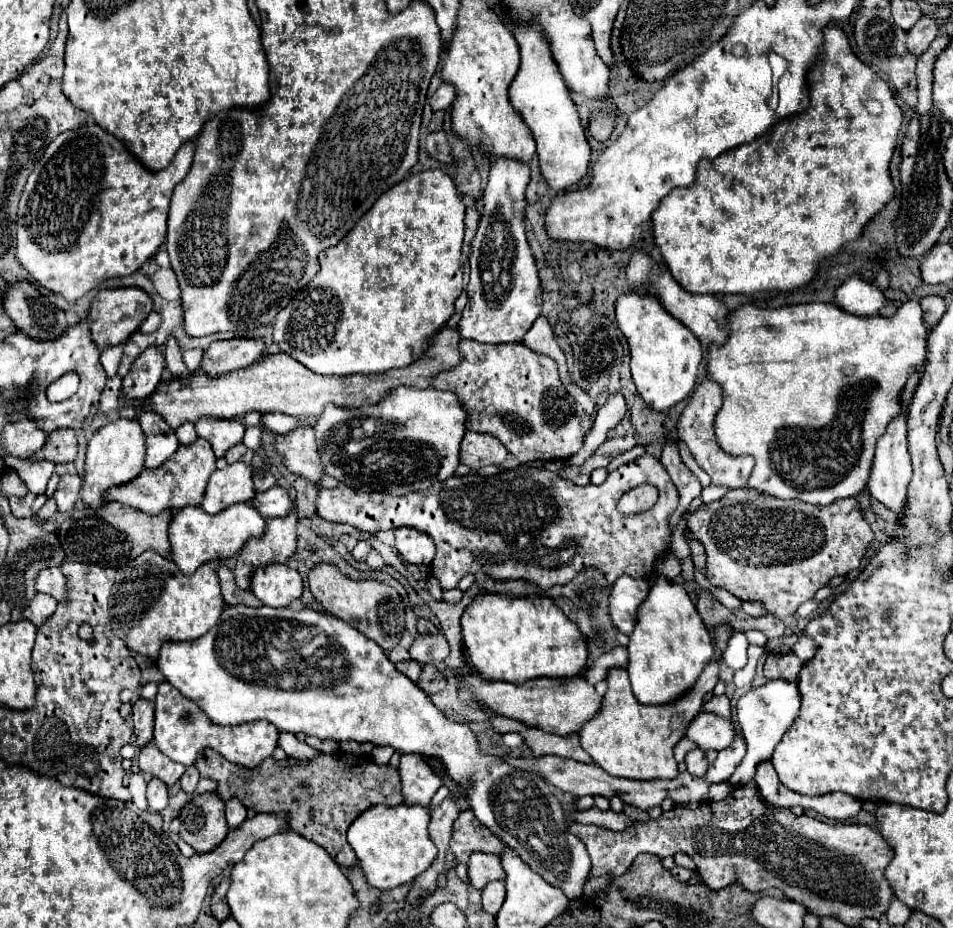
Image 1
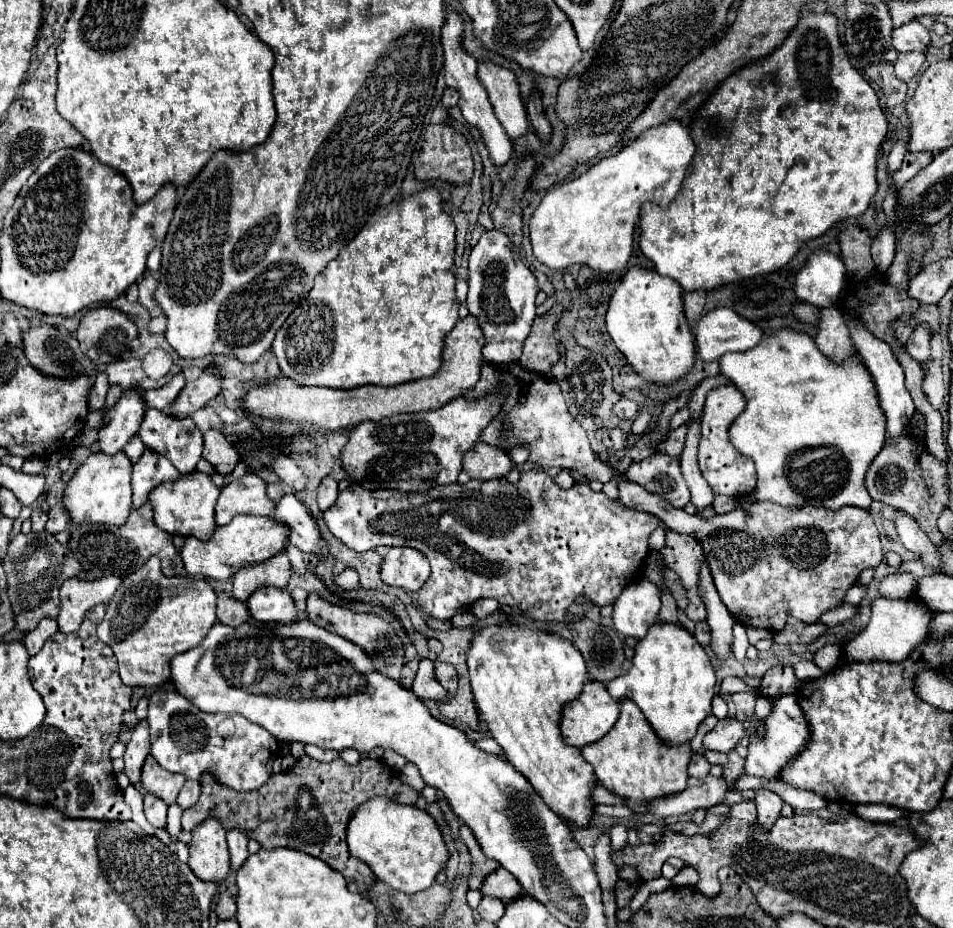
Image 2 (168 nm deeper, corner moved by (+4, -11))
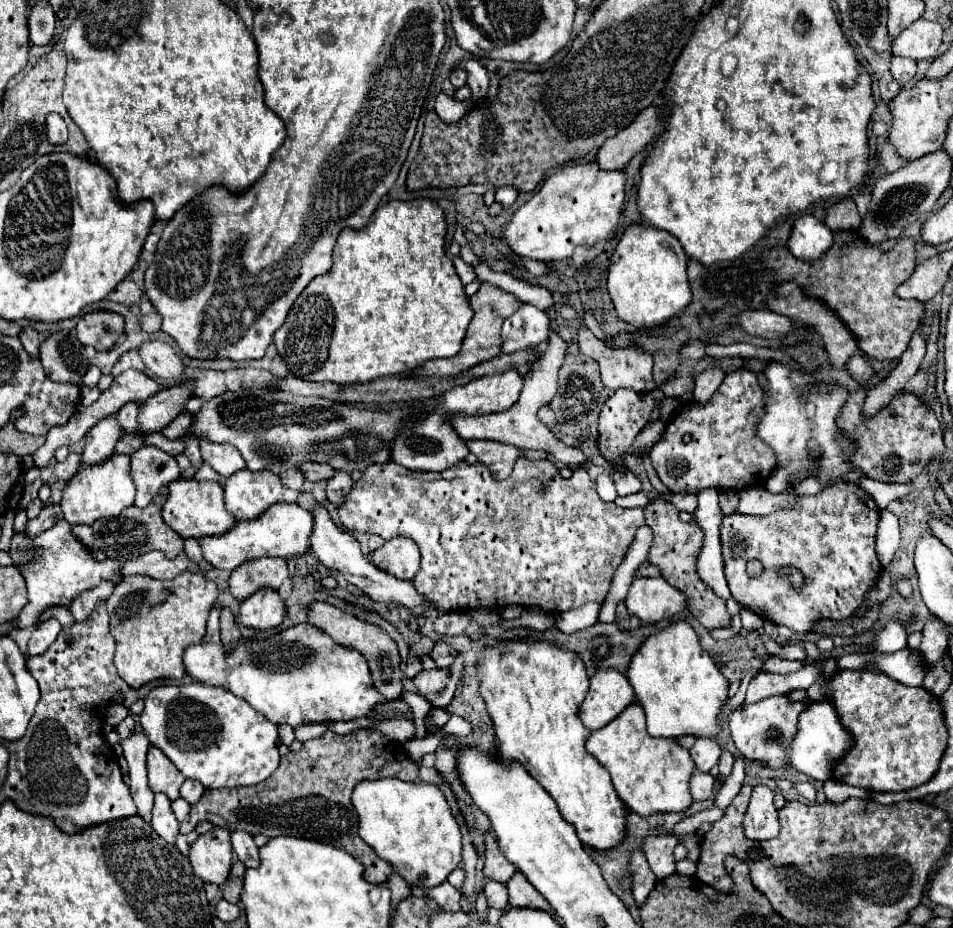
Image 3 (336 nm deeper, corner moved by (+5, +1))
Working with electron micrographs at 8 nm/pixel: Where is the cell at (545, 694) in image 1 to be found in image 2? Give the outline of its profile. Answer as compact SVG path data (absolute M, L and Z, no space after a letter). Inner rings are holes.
M589 681L589 683L583 685L581 695L575 701L569 701L563 707L561 719L559 719L559 729L561 729L561 735L563 735L567 745L585 747L589 743L599 741L615 725L617 717L619 717L619 701L609 697L609 693L607 693L603 683Z

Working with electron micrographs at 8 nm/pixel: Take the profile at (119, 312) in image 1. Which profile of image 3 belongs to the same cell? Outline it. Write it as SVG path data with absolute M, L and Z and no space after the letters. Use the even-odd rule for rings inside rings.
M92 311L80 317L76 333L82 345L90 345L96 351L108 351L124 333L124 319L118 313Z

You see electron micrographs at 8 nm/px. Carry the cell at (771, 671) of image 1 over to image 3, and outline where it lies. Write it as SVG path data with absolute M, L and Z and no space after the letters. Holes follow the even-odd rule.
M768 657L764 663L762 663L762 671L766 673L794 673L802 667L800 661L786 661L786 659L778 659L778 657Z

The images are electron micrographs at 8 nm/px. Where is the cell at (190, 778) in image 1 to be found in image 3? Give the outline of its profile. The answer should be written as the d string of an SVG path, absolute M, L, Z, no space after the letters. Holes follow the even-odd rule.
M186 779L186 781L184 781L184 785L180 787L180 797L182 797L182 799L186 799L190 805L194 805L194 803L198 803L198 801L200 801L200 797L204 795L204 791L206 791L206 787L204 787L200 781Z

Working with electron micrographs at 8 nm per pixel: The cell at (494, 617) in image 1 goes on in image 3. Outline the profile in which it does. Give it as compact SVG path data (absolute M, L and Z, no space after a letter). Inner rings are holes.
M530 639L486 647L482 655L484 659L478 661L480 695L486 701L486 709L500 741L500 759L504 759L504 763L520 763L550 793L562 817L576 827L584 847L604 851L622 845L626 837L626 805L618 797L610 773L584 749L590 731L582 725L578 709L588 693L590 681L580 657L566 649L556 649L556 645L548 641Z

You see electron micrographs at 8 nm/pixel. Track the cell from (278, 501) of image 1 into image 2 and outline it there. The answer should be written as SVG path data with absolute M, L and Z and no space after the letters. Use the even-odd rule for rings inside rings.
M283 495L275 503L273 519L289 529L287 545L293 545L305 553L317 553L317 539L321 537L319 527L309 509L295 495Z

